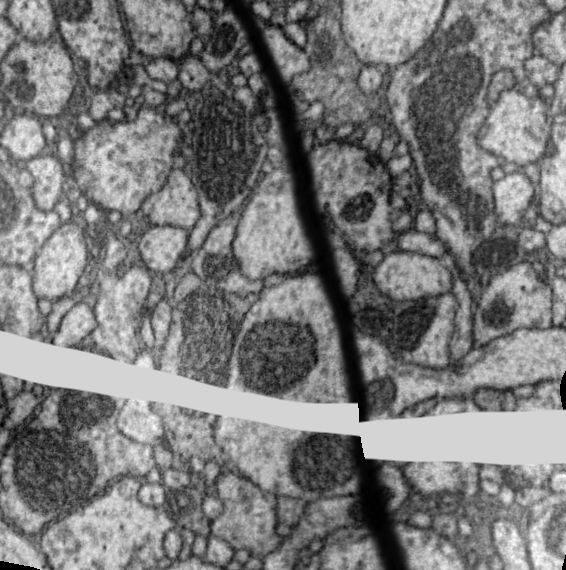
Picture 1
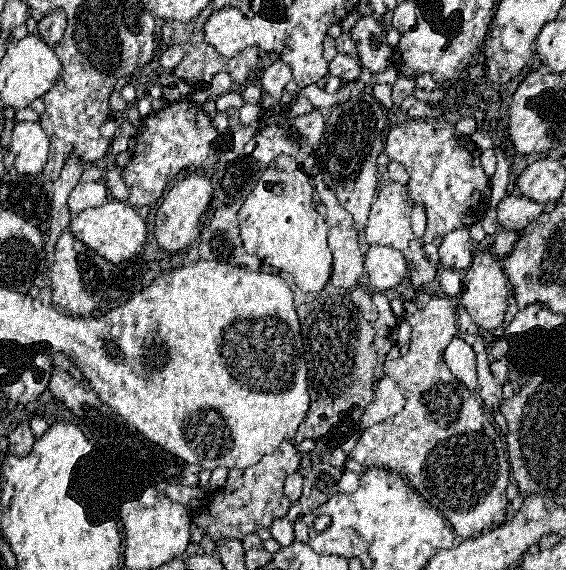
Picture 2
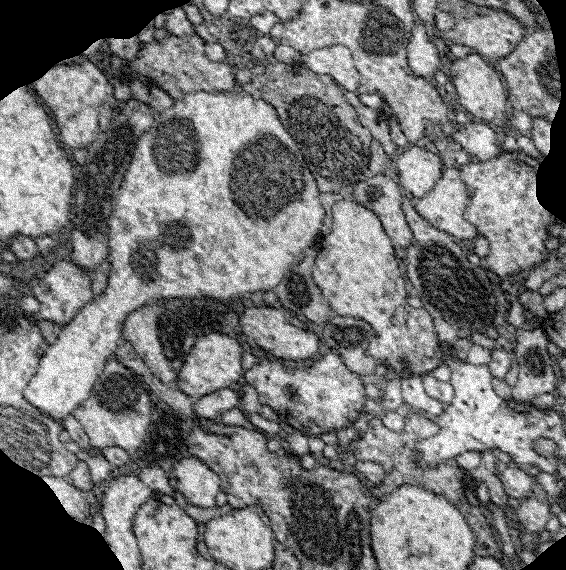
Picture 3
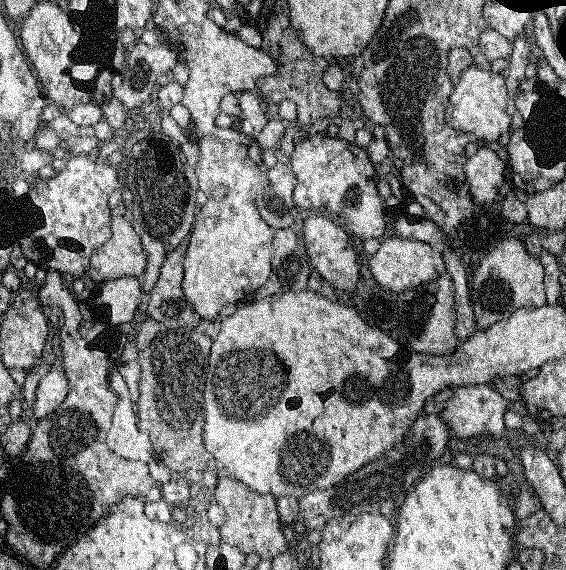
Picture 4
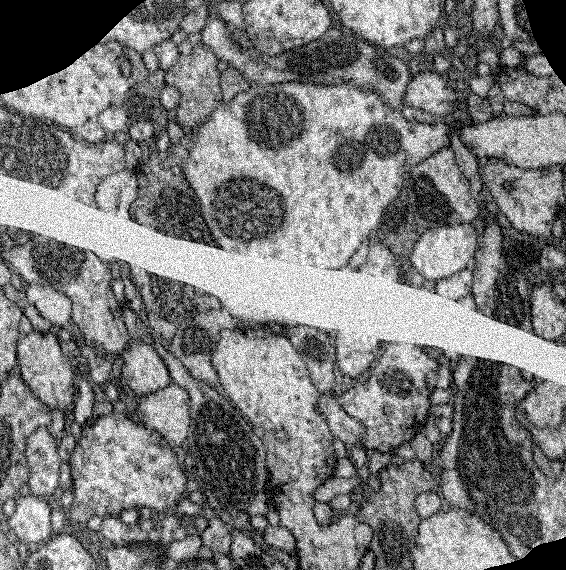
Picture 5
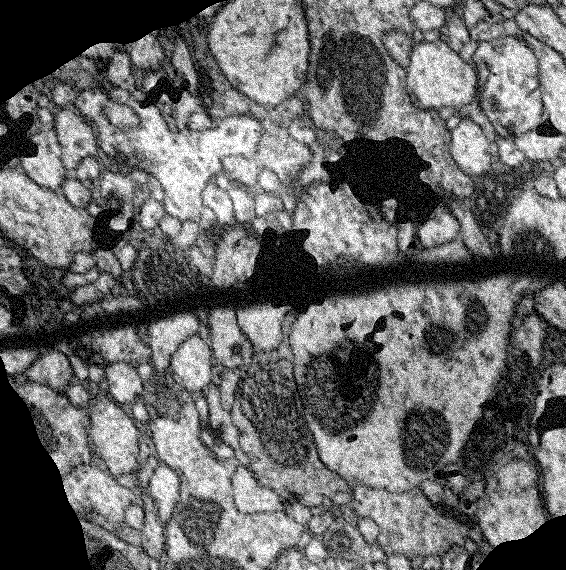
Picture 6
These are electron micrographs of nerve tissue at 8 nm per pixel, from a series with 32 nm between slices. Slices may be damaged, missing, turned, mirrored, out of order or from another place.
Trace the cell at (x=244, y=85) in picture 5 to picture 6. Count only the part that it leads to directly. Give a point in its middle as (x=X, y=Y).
(x=434, y=492)

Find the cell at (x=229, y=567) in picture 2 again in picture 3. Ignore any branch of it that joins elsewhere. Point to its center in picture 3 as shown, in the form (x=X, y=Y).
(x=124, y=44)

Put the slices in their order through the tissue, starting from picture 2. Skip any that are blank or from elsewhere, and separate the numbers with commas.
2, 6, 3, 4, 1, 5

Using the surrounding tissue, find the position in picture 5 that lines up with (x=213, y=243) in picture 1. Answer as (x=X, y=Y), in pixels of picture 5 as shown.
(x=193, y=367)

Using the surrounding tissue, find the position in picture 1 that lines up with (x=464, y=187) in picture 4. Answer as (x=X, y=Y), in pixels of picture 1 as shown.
(x=486, y=209)

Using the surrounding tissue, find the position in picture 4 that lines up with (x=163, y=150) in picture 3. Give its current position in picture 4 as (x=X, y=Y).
(x=315, y=466)

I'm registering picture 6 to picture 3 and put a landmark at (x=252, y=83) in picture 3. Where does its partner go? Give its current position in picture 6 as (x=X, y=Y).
(x=338, y=487)

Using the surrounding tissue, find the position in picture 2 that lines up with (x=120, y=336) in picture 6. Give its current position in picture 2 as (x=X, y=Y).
(x=441, y=214)

